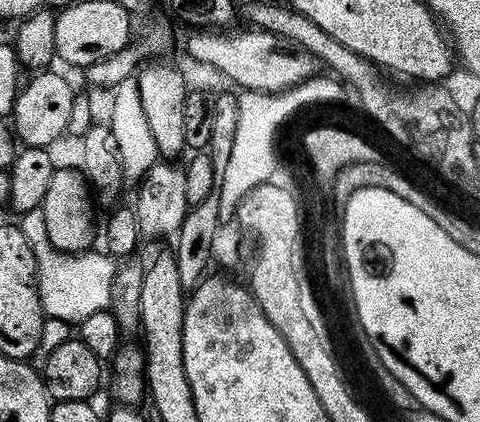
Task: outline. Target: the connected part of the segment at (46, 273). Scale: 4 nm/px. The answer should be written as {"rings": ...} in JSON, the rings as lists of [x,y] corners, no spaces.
{"rings":[[[33,208],[25,213],[21,217],[20,227],[37,262],[38,297],[47,317],[79,324],[91,314],[111,307],[111,291],[118,269],[117,261],[111,255],[95,250],[66,253],[56,249],[49,242],[42,208]]]}

